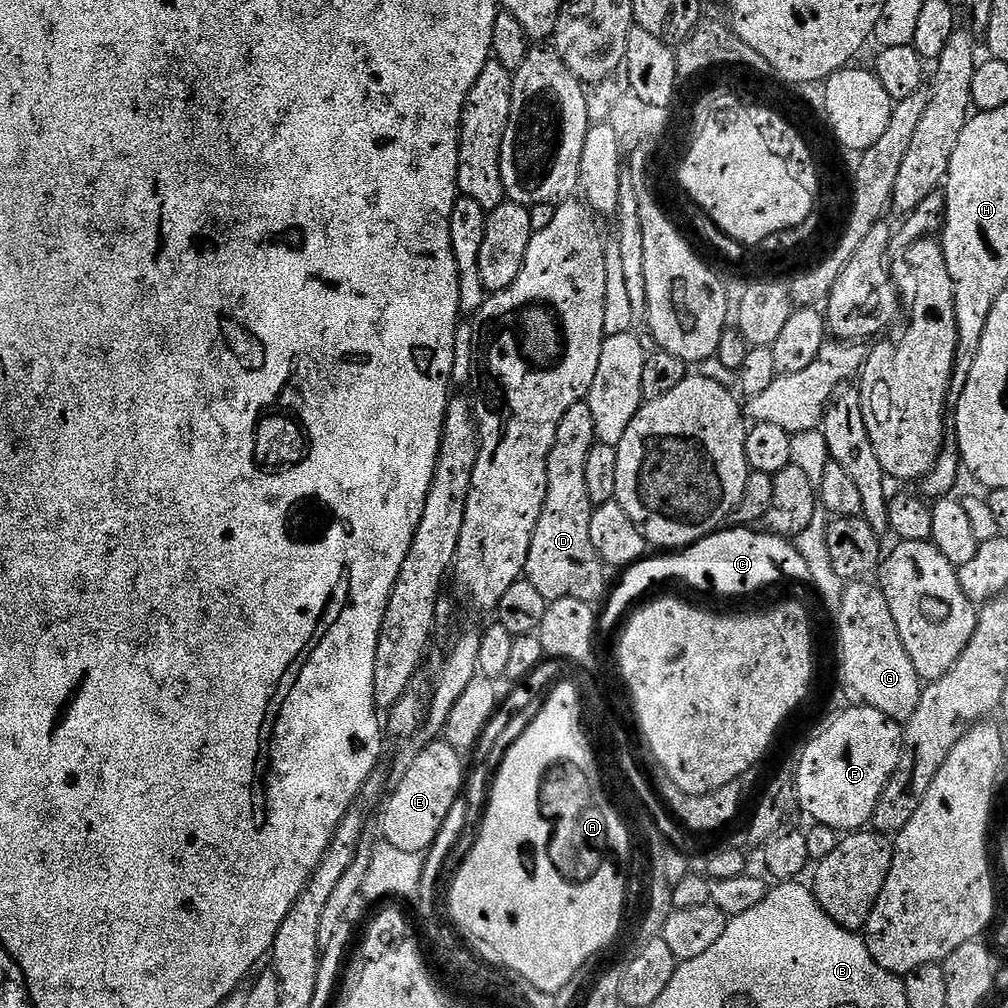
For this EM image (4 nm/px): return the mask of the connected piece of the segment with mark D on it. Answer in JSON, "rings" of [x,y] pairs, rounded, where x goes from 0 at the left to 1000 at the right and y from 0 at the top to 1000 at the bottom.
{"rings":[[[576,399],[565,403],[552,424],[550,440],[542,458],[542,478],[540,482],[540,497],[534,510],[534,518],[528,527],[524,549],[520,552],[519,574],[534,585],[543,597],[554,594],[575,594],[586,600],[599,587],[600,564],[594,555],[589,554],[586,540],[583,537],[583,515],[585,511],[585,493],[579,482],[579,462],[583,450],[589,443],[587,416],[583,410],[582,400]]]}

